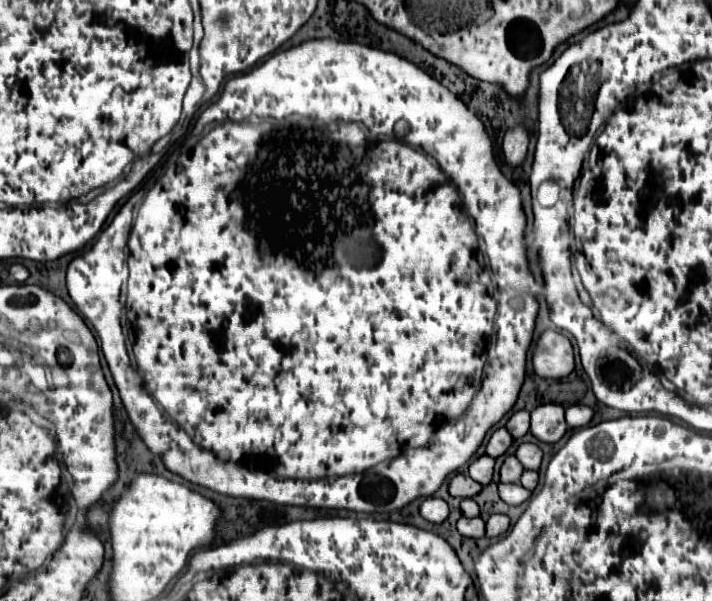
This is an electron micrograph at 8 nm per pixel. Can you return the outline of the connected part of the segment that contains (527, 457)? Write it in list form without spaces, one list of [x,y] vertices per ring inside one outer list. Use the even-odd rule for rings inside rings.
[[[521,443],[521,445],[517,447],[517,451],[515,451],[515,457],[521,461],[521,465],[523,465],[525,469],[537,471],[539,465],[541,465],[543,453],[541,453],[541,449],[539,449],[537,445],[533,445],[533,443]]]

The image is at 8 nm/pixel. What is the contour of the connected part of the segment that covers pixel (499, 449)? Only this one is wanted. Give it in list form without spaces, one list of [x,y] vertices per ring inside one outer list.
[[[501,427],[501,429],[493,431],[493,435],[491,435],[491,439],[489,439],[487,447],[485,447],[485,453],[489,457],[497,459],[497,457],[501,457],[509,449],[511,443],[513,443],[513,437],[509,435],[509,431],[505,427]]]

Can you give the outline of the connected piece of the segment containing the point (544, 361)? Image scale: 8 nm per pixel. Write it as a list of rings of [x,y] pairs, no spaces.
[[[545,331],[533,349],[533,371],[543,379],[559,379],[573,371],[573,347],[557,331]]]

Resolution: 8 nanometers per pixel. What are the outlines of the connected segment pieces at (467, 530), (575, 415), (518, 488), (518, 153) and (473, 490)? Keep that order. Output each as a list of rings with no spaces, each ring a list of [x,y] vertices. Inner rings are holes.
[[[461,517],[457,521],[457,531],[463,535],[463,537],[483,537],[485,535],[485,521],[481,517],[473,517],[473,519],[467,519],[467,517]]]
[[[571,405],[569,409],[565,409],[565,419],[567,419],[567,425],[571,429],[579,429],[579,427],[585,427],[593,417],[593,409],[587,407],[587,405]]]
[[[499,483],[499,497],[507,505],[521,505],[531,497],[531,491],[523,489],[523,485],[519,483]]]
[[[525,127],[519,129],[509,129],[505,133],[503,139],[503,155],[505,155],[505,163],[509,167],[517,167],[523,163],[525,155],[527,155],[527,145],[529,145],[529,137]]]
[[[457,473],[451,481],[449,481],[449,495],[451,497],[473,497],[481,491],[481,485],[477,481],[473,481],[471,477],[467,477],[465,473]]]

